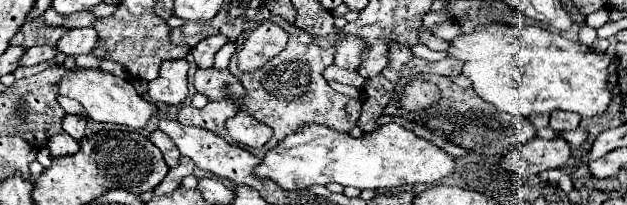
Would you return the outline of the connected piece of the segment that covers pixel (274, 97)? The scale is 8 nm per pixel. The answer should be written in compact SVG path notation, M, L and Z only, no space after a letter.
M302 32L298 38L290 38L286 50L272 58L264 68L256 72L242 72L236 66L236 58L230 60L230 74L234 74L246 88L246 110L260 122L274 130L272 140L262 148L246 148L250 154L264 158L266 152L290 134L296 134L306 124L322 124L336 132L350 132L360 118L360 102L350 100L334 92L324 80L322 72L334 64L334 42L330 38L314 38Z

